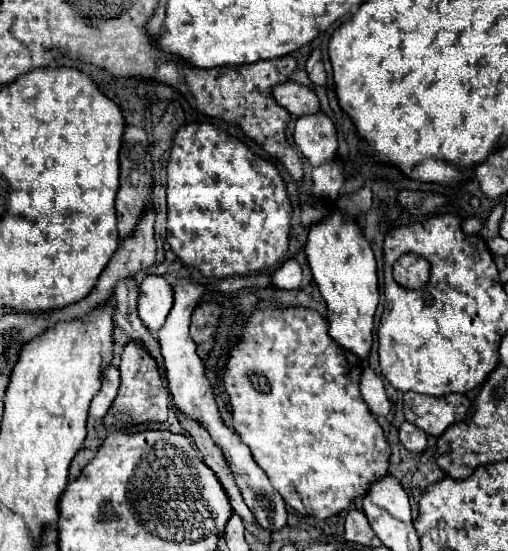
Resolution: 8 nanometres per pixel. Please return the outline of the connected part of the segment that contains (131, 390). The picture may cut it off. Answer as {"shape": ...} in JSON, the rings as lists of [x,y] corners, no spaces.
{"shape":[[[131,341],[125,345],[125,349],[121,353],[119,369],[121,369],[121,387],[119,387],[119,393],[117,393],[111,409],[103,417],[105,427],[119,431],[129,425],[139,425],[145,421],[167,421],[171,401],[169,401],[167,387],[159,375],[155,359],[141,345]]]}

